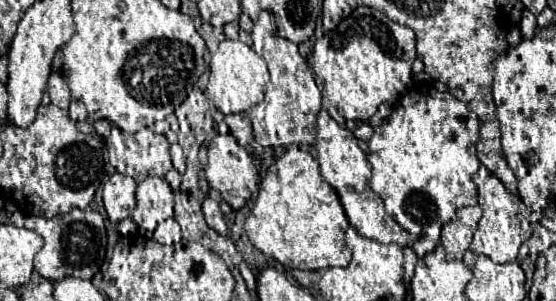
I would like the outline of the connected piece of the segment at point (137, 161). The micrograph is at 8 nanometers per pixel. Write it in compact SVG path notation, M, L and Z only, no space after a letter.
M144 127L136 133L124 133L124 143L116 143L116 149L106 139L110 163L118 173L130 175L136 181L144 181L148 175L162 177L172 169L170 161L170 143L164 135L154 133L150 127Z

